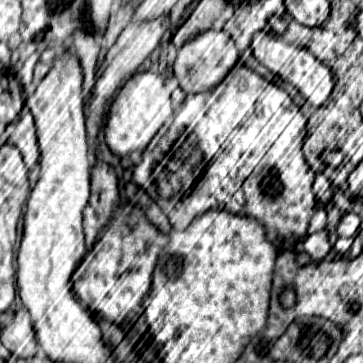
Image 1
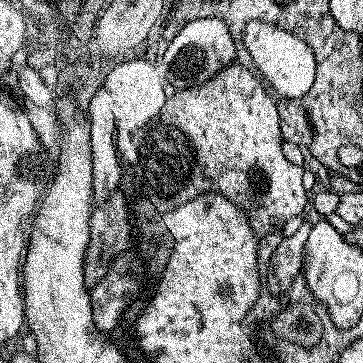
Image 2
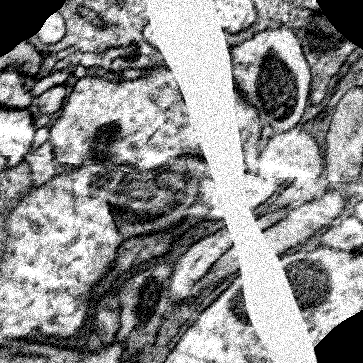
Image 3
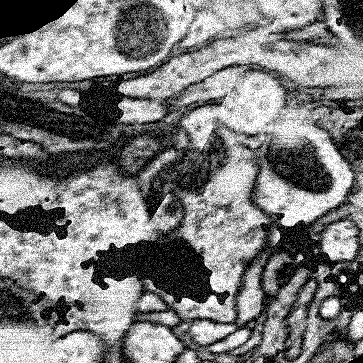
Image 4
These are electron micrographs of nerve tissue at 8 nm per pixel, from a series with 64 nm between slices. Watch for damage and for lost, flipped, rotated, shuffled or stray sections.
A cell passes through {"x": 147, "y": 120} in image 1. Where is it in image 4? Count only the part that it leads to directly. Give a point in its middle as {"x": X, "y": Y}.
{"x": 248, "y": 102}

